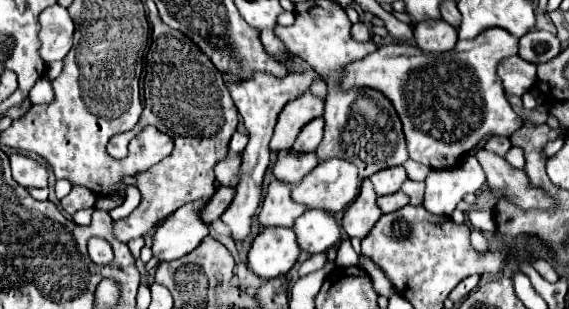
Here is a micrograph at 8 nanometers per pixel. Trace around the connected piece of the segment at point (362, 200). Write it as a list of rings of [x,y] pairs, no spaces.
[[[364,179],[358,197],[354,199],[354,203],[350,203],[350,207],[346,207],[342,217],[342,227],[348,233],[348,237],[364,239],[370,233],[370,229],[376,225],[378,217],[382,215],[380,207],[376,205],[376,199],[378,195],[372,189],[370,179]]]

